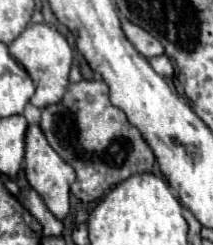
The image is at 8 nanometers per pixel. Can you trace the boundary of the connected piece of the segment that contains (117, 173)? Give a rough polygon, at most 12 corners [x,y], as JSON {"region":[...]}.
{"region":[[103,81],[43,109],[49,145],[101,199],[155,157]]}

